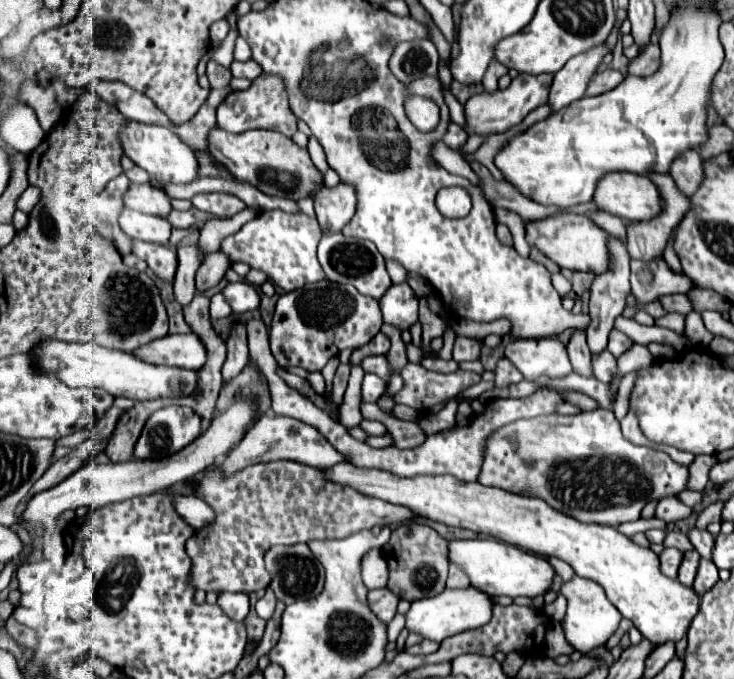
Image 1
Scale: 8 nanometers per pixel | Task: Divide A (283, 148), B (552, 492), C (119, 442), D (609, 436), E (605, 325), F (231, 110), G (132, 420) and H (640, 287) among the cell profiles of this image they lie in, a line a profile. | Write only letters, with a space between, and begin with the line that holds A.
A
B D
C G
E
F
H

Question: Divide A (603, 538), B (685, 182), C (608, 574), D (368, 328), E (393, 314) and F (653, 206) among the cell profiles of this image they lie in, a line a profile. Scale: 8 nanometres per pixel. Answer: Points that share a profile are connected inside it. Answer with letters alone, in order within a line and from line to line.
A C
B
D
E
F

